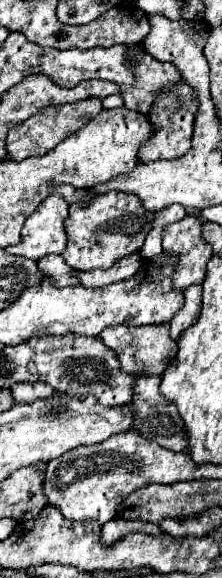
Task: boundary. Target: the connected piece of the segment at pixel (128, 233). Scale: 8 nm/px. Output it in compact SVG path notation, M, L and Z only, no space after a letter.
M104 193L88 203L68 205L68 219L64 223L68 245L62 257L72 269L110 269L118 259L140 251L146 235L152 231L152 217L154 213L148 213L140 201L128 193Z

